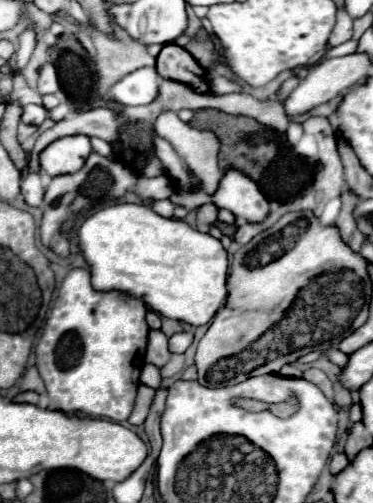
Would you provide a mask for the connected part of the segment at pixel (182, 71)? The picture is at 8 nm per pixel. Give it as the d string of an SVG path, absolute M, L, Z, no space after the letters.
M167 43L161 47L157 55L157 71L165 79L175 79L181 83L191 85L193 89L199 89L199 93L209 91L205 71L197 65L197 61L179 45Z

